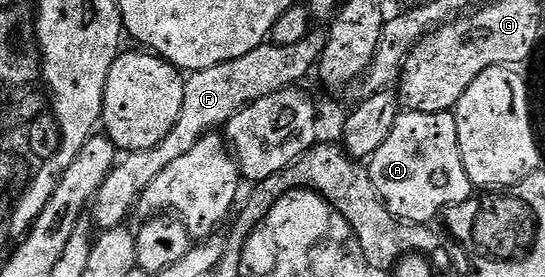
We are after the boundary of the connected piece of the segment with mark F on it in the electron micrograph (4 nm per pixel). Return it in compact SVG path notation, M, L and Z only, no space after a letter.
M310 33L297 44L264 43L240 59L190 74L184 80L185 96L181 114L169 135L156 148L126 154L111 168L105 183L101 183L96 191L95 200L89 206L89 217L91 215L95 220L96 230L116 229L118 225L124 224L128 220L127 215L136 208L139 196L153 179L178 156L189 151L203 134L224 126L235 113L257 99L300 84L299 81L316 68L325 41L324 34Z

